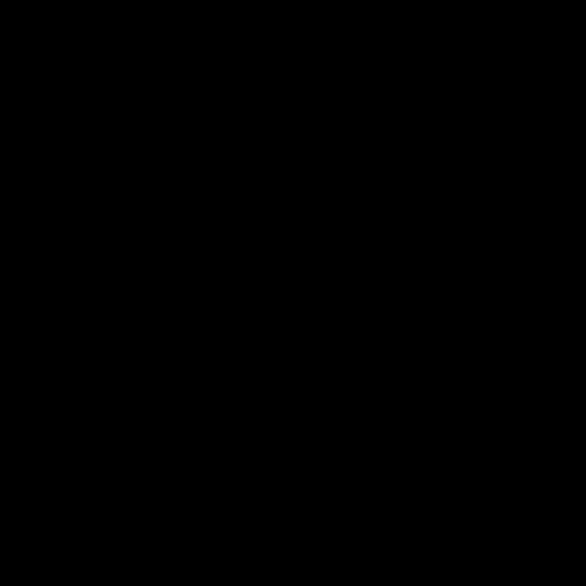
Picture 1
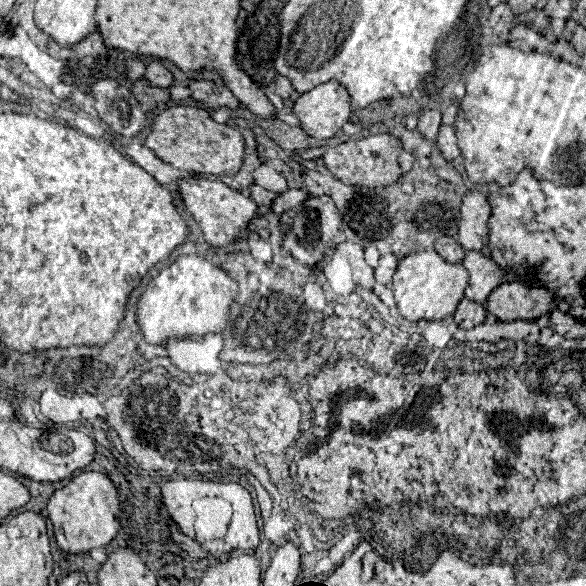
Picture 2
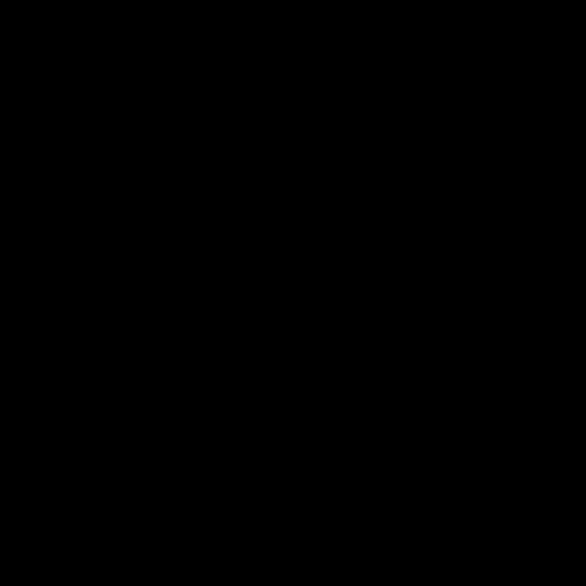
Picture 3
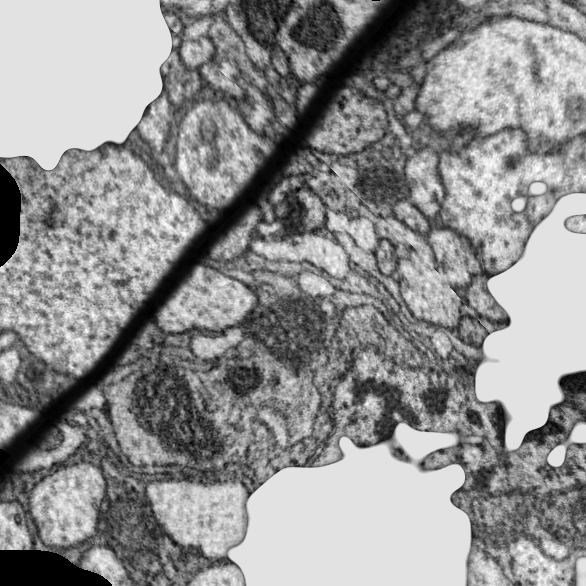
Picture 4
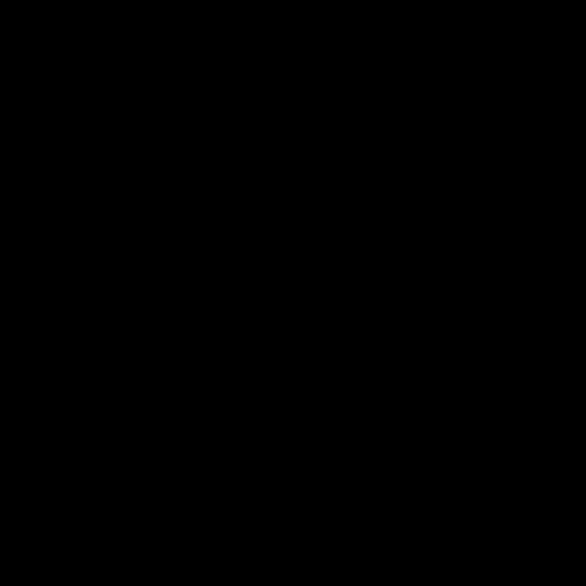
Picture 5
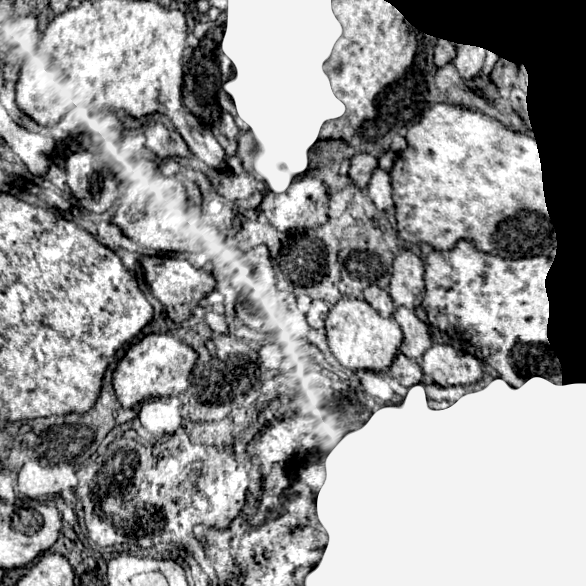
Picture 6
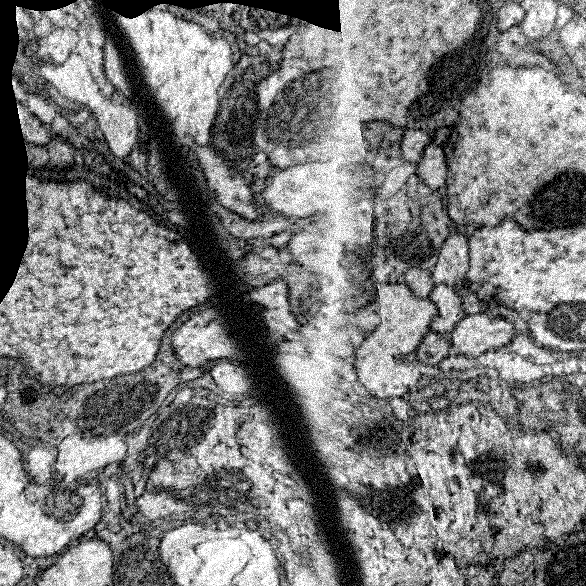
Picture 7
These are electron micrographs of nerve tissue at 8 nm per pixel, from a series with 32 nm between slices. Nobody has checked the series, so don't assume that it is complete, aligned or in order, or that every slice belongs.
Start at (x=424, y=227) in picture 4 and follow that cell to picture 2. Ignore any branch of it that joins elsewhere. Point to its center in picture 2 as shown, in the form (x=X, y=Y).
(x=448, y=248)

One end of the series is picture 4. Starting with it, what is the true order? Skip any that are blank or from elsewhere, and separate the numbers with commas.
4, 2, 6, 7

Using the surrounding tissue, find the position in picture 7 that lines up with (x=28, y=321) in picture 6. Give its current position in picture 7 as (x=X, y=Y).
(x=86, y=296)

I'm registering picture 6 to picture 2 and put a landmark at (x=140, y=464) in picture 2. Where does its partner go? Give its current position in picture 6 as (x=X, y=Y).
(x=95, y=538)

